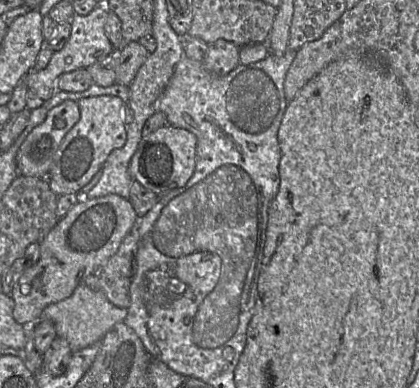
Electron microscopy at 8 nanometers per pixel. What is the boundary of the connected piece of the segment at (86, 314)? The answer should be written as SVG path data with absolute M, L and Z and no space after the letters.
M83 283L75 288L70 297L47 306L41 319L53 322L57 336L66 340L70 349L75 352L101 342L113 325L124 322L126 315L127 309L114 306L103 292L92 290Z

